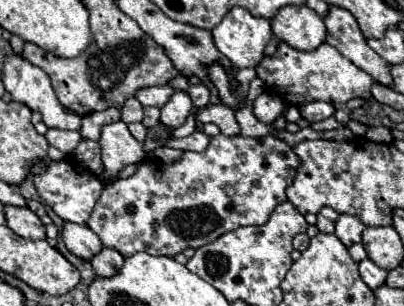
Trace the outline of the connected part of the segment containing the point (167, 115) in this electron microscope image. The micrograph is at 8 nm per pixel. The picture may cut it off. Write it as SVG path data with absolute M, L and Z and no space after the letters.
M175 91L171 95L171 99L161 107L161 123L165 123L167 127L179 127L185 123L189 111L191 111L193 103L189 99L189 95L185 91Z

